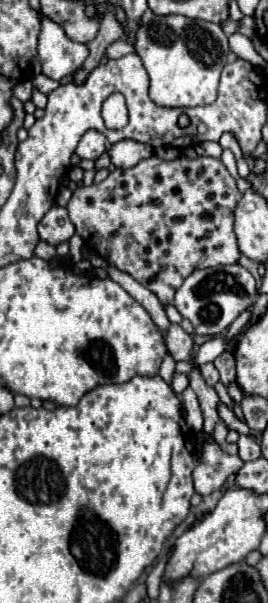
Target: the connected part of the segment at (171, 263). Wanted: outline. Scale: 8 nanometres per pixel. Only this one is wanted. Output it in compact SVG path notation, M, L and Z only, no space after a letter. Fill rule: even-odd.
M150 156L128 170L112 170L108 178L98 184L76 188L66 208L70 212L72 224L76 226L76 234L90 250L102 256L110 266L130 274L136 282L152 290L162 306L168 306L174 302L174 294L182 286L184 278L188 278L192 270L198 270L202 262L208 262L210 266L222 266L236 264L240 260L232 218L238 194L240 190L236 180L218 158L180 156L176 160L162 160Z

